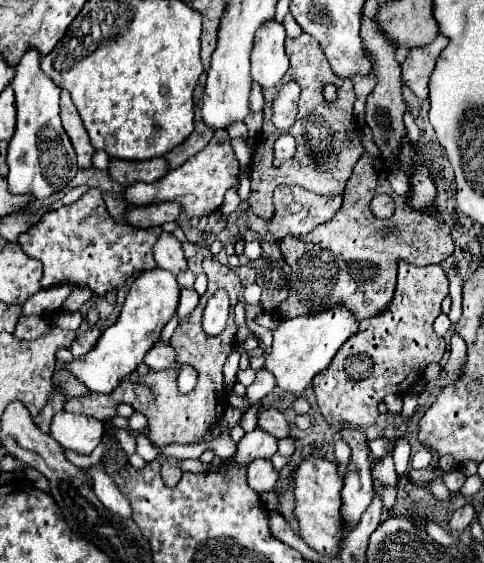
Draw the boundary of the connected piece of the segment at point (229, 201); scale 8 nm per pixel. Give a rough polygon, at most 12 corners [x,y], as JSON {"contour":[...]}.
{"contour":[[238,187],[228,189],[218,211],[232,215],[240,205]]}

